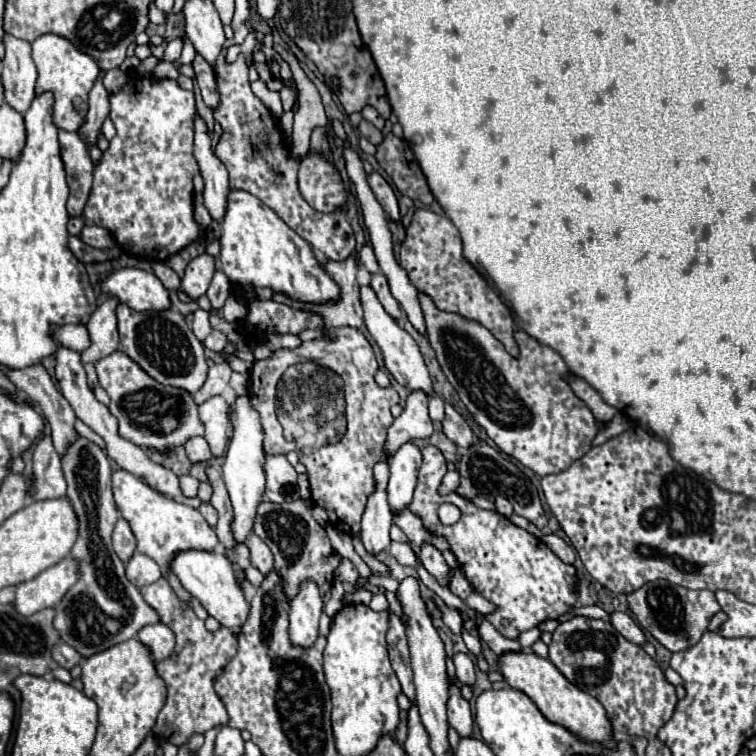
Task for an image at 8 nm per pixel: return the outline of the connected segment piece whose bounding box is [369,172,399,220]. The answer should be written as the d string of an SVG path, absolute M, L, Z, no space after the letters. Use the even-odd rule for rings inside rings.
M377 172L369 174L369 184L373 194L377 196L377 202L383 206L383 210L387 212L387 216L391 220L399 220L399 206L397 206L397 198L393 194L393 188L385 182L385 178L381 178Z

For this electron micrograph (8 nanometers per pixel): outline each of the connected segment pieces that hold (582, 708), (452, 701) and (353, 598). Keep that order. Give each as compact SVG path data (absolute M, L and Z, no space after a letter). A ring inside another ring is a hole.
M507 652L501 654L499 666L509 686L525 692L549 722L567 728L583 742L597 742L601 746L607 746L609 750L617 746L611 722L601 702L595 700L591 694L573 686L547 658L541 658L533 652Z
M447 676L449 682L449 702L447 702L447 720L449 724L461 734L471 736L473 732L473 718L469 710L469 702L461 696L461 688L455 686L455 680Z
M347 590L347 592L341 596L341 602L343 602L343 604L349 604L349 602L367 604L369 600L371 600L371 592L367 592L367 590Z

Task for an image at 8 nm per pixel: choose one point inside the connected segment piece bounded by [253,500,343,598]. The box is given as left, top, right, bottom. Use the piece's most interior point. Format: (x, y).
(301, 548)

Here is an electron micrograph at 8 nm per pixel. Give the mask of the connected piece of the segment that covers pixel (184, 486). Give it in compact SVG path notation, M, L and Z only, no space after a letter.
M179 476L179 484L181 484L181 490L185 496L197 496L197 486L199 486L199 480L193 478L193 476Z

